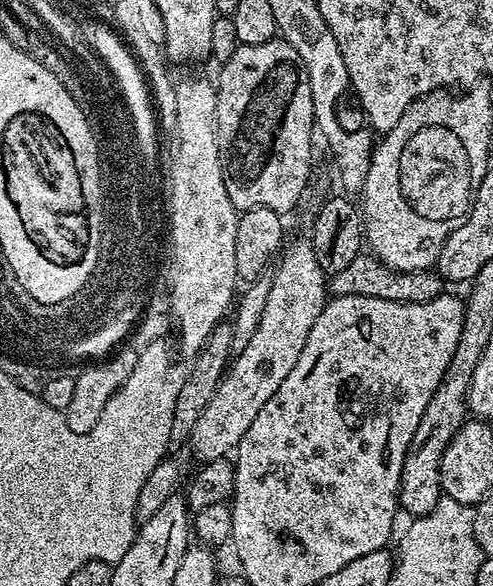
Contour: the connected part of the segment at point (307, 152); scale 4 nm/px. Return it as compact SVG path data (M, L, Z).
M281 39L255 45L239 45L232 59L221 62L216 76L216 131L218 159L224 171L228 199L239 209L268 207L289 215L306 193L310 181L310 160L314 157L314 108L308 71L296 47Z

